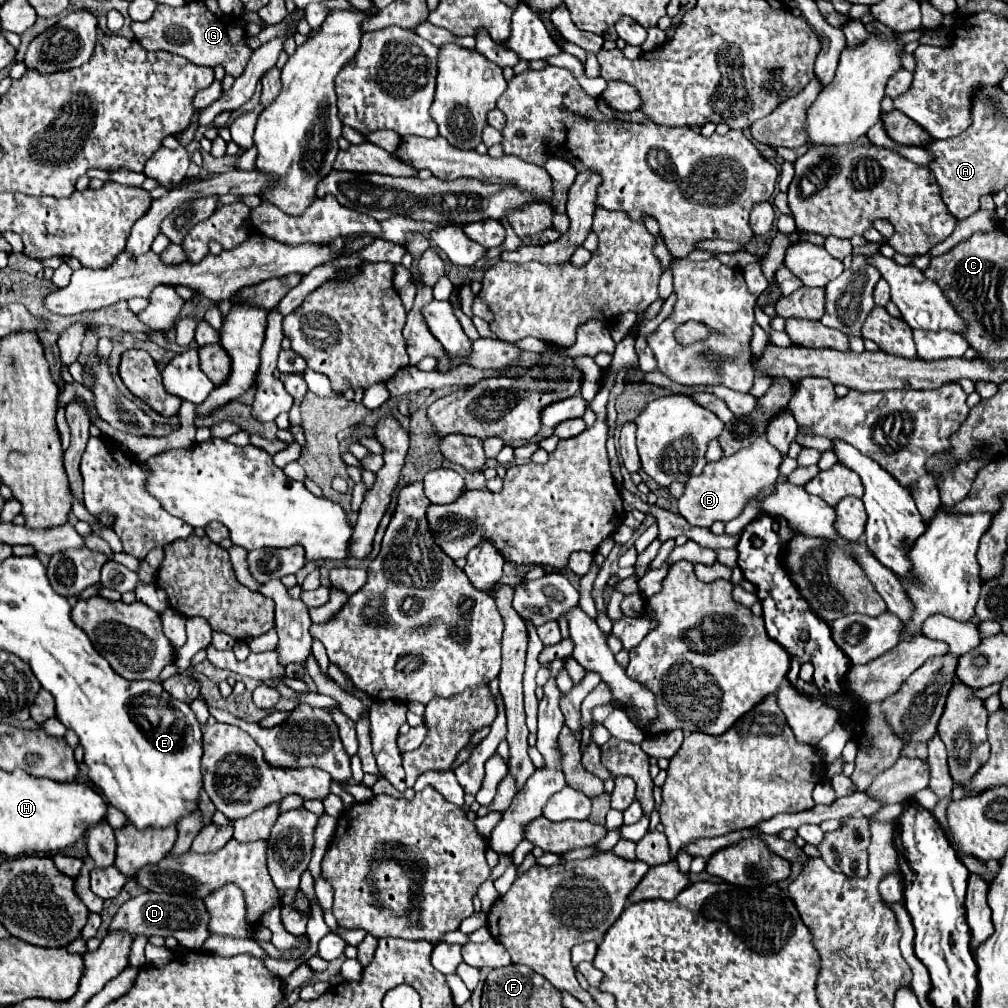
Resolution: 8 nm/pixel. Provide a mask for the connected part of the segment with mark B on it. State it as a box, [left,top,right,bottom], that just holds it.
[678,435,782,527]

